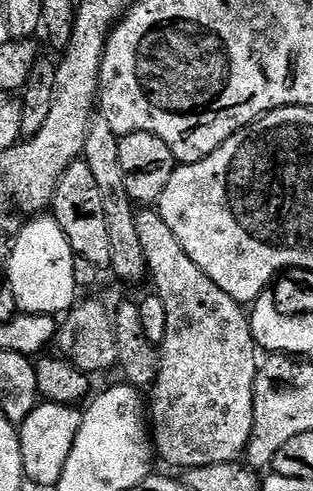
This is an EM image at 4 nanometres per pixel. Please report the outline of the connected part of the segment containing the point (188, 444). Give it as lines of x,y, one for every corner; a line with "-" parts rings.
143,208
137,214
136,228
152,281
154,277
153,292
164,303
164,311
168,311
168,331
160,346
158,377
149,390
150,397
148,393
148,421
152,426
153,448
159,458
162,456
179,471
238,461
252,433
254,379
260,360
247,310
220,291
220,287
216,287
216,283
212,283
212,279
208,279
192,259
188,259
172,227
168,227
153,208

